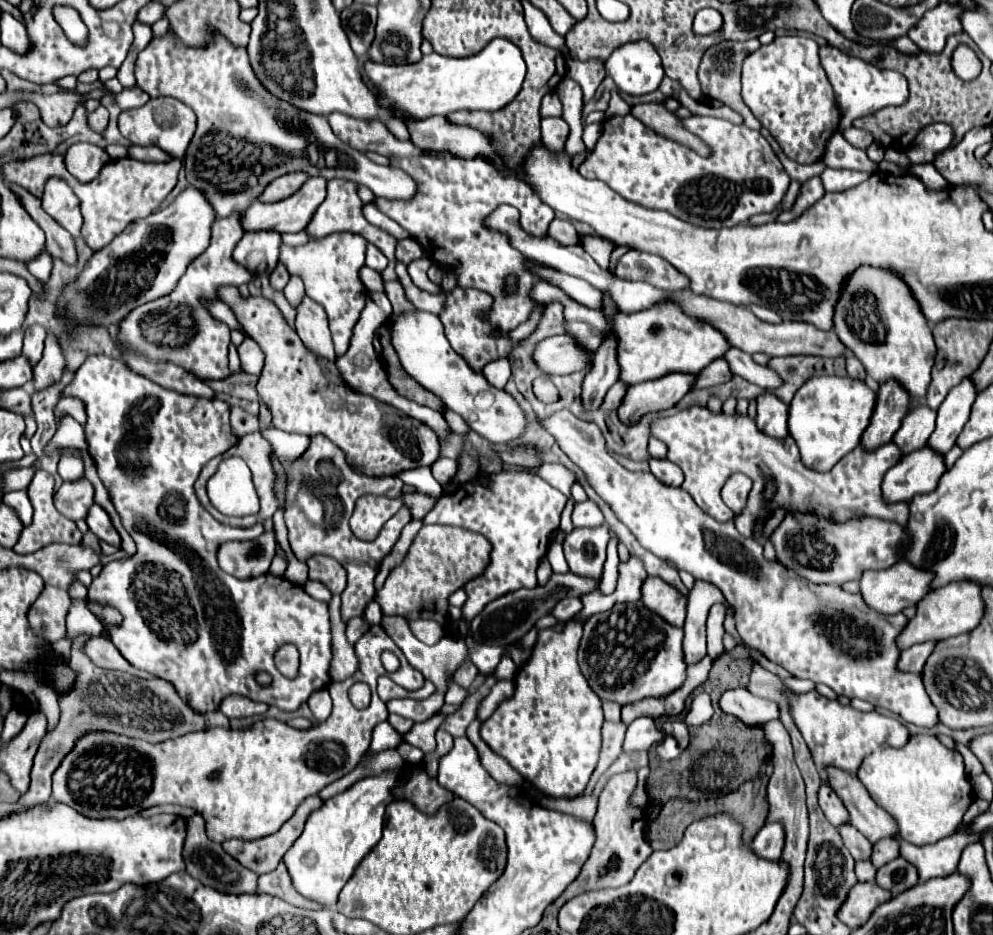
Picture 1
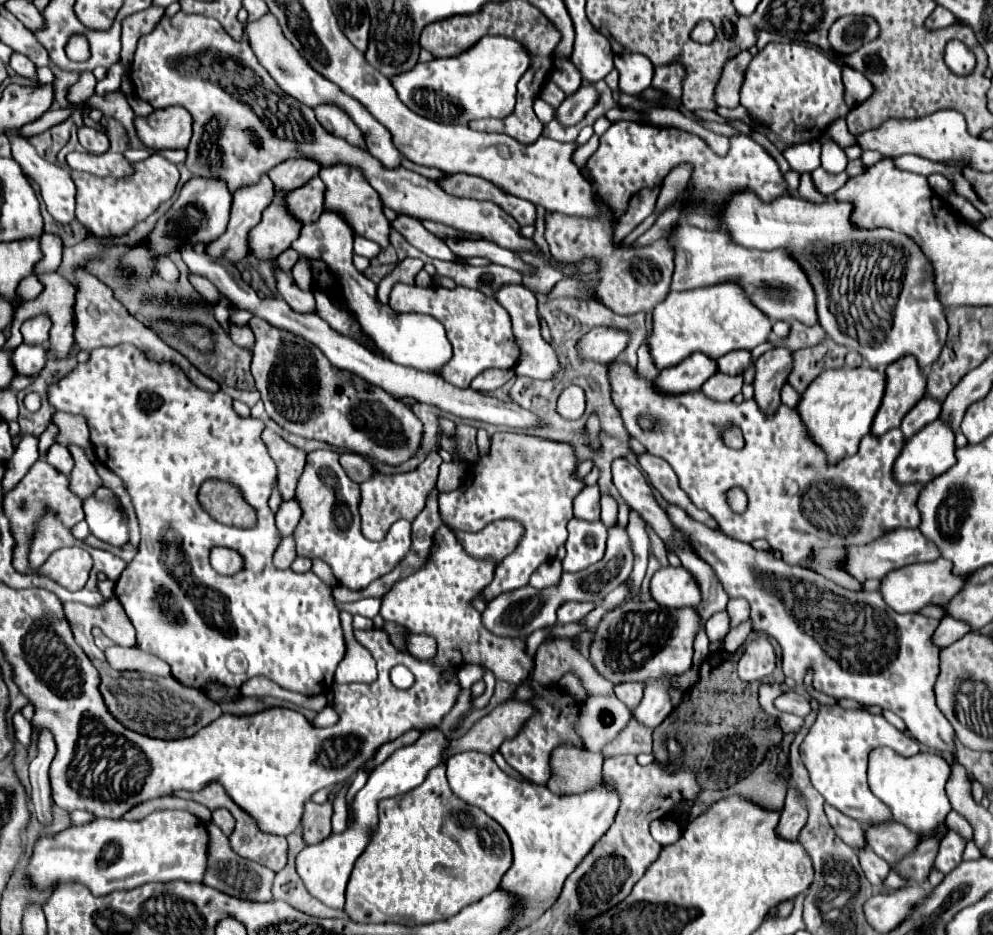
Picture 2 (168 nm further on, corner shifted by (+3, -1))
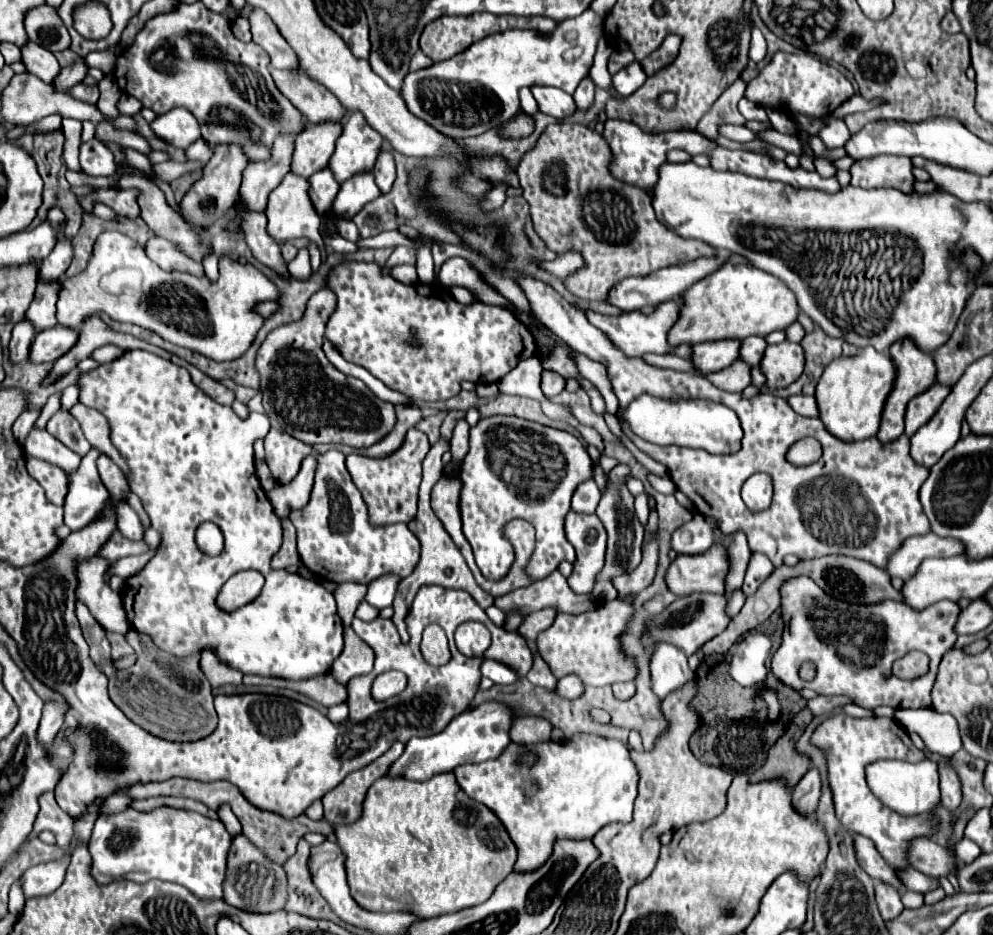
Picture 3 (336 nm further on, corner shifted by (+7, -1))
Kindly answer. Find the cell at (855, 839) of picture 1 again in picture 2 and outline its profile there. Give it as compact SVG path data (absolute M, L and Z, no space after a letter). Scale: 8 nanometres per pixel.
M869 847L859 849L859 851L857 851L857 857L859 857L859 863L861 863L867 879L871 881L871 885L877 887L879 893L883 893L883 891L885 891L885 889L883 889L883 881L885 881L887 873L889 873L889 865L887 865L883 859L879 859Z

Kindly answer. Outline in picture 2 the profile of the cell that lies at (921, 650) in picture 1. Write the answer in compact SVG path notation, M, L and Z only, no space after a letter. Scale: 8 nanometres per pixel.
M945 617L945 619L941 621L941 625L937 627L933 641L935 641L935 645L939 645L939 647L947 647L947 645L955 643L957 639L961 639L963 635L967 635L967 633L971 633L971 627L967 627L967 623L963 623L961 619Z

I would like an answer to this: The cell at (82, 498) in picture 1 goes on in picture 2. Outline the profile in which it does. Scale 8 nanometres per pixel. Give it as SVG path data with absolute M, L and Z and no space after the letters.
M71 445L71 447L69 447L69 453L71 453L73 459L75 459L75 469L73 469L73 473L69 475L71 491L73 491L75 495L79 495L81 499L85 499L85 497L93 495L93 491L95 491L97 487L103 485L103 483L101 483L101 477L97 475L93 463L89 461L89 457L85 455L85 451L83 451L81 447Z

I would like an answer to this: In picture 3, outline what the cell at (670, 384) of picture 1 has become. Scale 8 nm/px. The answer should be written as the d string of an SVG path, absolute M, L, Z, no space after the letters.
M725 339L723 343L699 343L691 347L691 363L697 373L707 375L729 367L739 357L739 343Z

